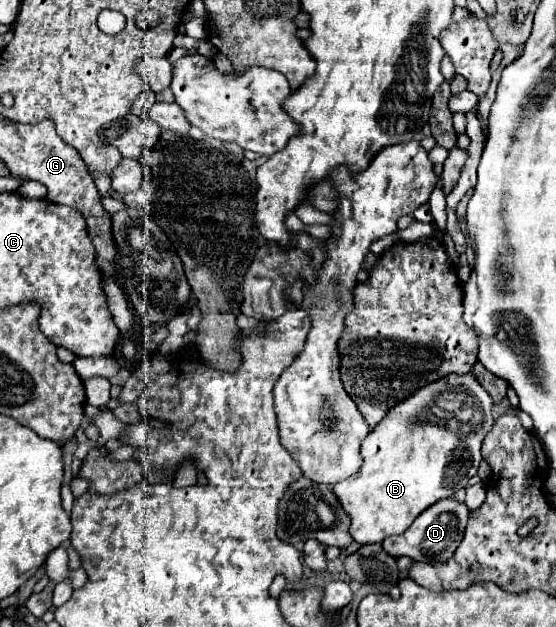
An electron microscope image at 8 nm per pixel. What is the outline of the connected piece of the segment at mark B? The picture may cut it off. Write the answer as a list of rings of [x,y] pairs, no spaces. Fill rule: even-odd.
[[[464,374],[464,386],[452,386],[446,378],[436,380],[394,406],[394,410],[390,410],[390,414],[386,414],[386,418],[382,418],[382,422],[378,422],[378,426],[372,428],[364,438],[364,464],[360,472],[348,480],[334,484],[332,488],[350,518],[350,536],[354,538],[354,542],[360,546],[380,544],[386,536],[402,534],[434,502],[454,498],[458,490],[466,488],[468,480],[478,472],[478,464],[482,460],[482,440],[490,432],[492,424],[492,398],[472,374]],[[434,400],[436,422],[432,424],[428,422],[428,416]]]

